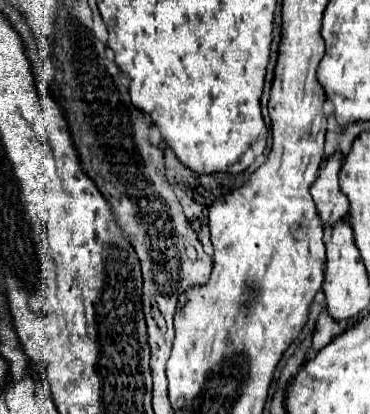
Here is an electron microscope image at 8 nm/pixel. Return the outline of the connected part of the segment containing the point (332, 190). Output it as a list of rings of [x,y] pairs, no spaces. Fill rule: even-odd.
[[[336,152],[320,168],[316,182],[310,188],[318,214],[326,226],[332,226],[336,220],[348,214],[348,198],[344,196],[344,192],[340,192],[338,186],[340,168],[342,168],[342,152]]]

